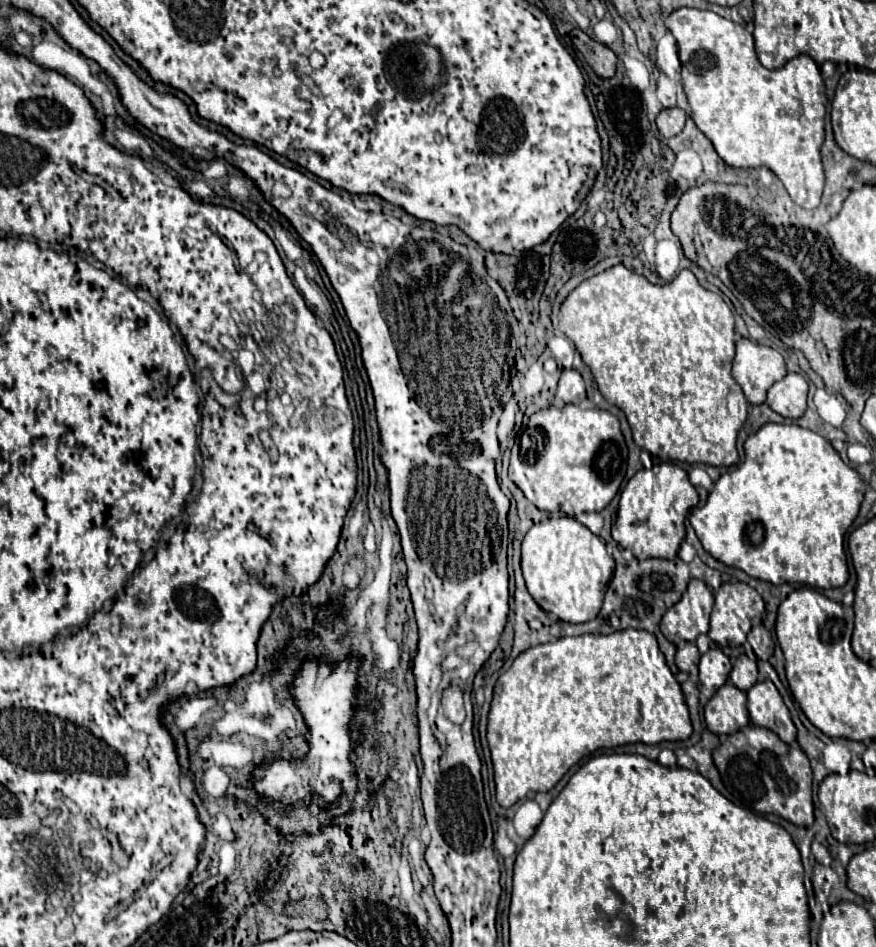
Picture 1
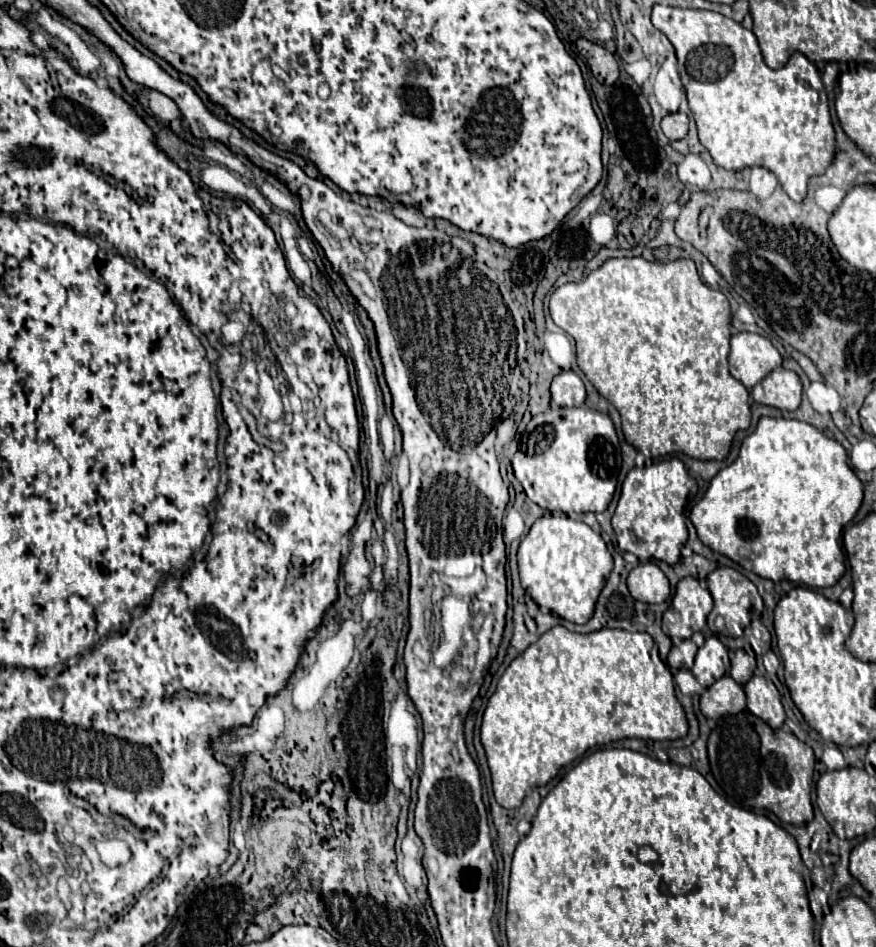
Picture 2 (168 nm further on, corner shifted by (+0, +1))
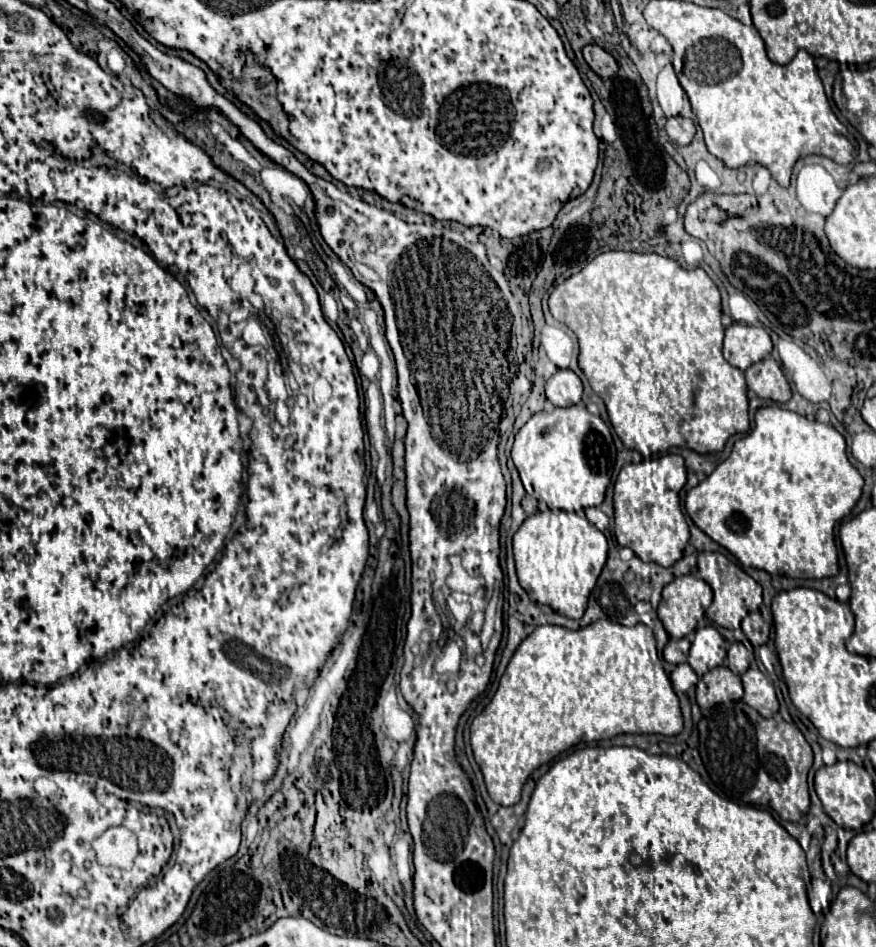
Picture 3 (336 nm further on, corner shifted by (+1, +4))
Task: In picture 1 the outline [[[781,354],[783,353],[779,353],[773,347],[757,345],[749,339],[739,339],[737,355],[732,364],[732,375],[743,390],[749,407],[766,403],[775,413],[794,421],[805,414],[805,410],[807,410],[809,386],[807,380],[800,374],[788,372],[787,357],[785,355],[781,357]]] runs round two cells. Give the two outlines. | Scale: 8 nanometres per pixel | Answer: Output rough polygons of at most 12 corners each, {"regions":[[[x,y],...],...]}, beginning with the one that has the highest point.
{"regions":[[[737,341],[732,375],[749,407],[766,403],[787,357]],[[797,372],[776,381],[766,404],[794,421],[807,410],[808,382]]]}

